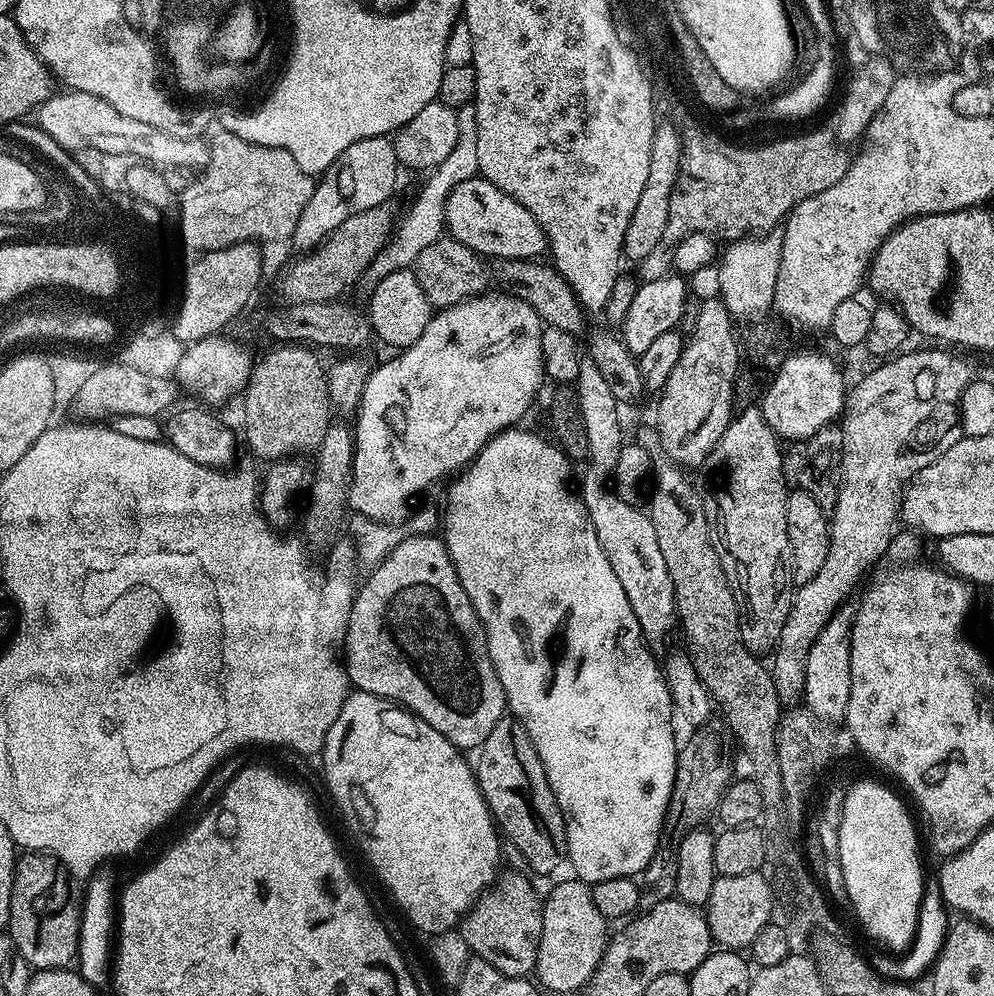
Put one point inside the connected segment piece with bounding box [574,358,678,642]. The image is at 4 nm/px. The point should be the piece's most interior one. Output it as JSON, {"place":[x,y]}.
{"place":[626,531]}

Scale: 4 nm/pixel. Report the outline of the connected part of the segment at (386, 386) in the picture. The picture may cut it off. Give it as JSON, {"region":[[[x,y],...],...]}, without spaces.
{"region":[[[511,294],[492,295],[472,296],[461,304],[439,309],[430,318],[426,330],[422,330],[422,338],[418,338],[418,342],[414,342],[399,354],[393,355],[396,356],[393,360],[388,360],[385,364],[378,365],[377,368],[373,367],[369,371],[368,379],[363,381],[361,388],[364,389],[360,392],[360,410],[356,414],[356,424],[354,423],[356,449],[352,459],[352,483],[348,486],[348,503],[353,509],[357,508],[356,512],[361,517],[377,520],[380,524],[403,525],[402,522],[407,518],[408,511],[410,511],[409,516],[413,511],[412,499],[419,492],[426,491],[431,484],[438,483],[443,476],[451,477],[471,464],[473,458],[480,453],[493,436],[497,436],[506,428],[519,425],[523,421],[520,419],[527,414],[528,407],[535,402],[536,391],[539,390],[540,383],[545,383],[546,380],[542,362],[542,334],[545,325],[541,321],[540,315],[518,297]]]}

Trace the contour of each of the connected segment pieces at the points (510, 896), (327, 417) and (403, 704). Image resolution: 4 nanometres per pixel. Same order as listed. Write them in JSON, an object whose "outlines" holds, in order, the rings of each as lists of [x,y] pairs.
{"outlines":[[[[506,872],[468,909],[458,931],[473,957],[490,962],[507,976],[527,977],[536,967],[544,905],[541,893],[536,893],[535,886],[522,873]]],[[[285,343],[283,346],[276,346],[273,352],[255,363],[252,377],[248,380],[248,387],[242,393],[242,399],[244,399],[244,436],[242,432],[242,440],[243,443],[245,440],[249,450],[254,455],[261,456],[264,462],[314,454],[322,446],[322,438],[326,438],[326,430],[334,423],[334,417],[332,417],[333,389],[328,382],[326,364],[324,368],[323,362],[311,351],[316,353],[303,343]]],[[[436,534],[411,535],[405,535],[400,543],[396,545],[396,549],[371,569],[372,574],[369,576],[368,581],[361,588],[359,585],[358,591],[353,595],[348,629],[344,635],[344,643],[342,645],[342,663],[348,670],[349,681],[359,691],[381,696],[383,700],[390,700],[394,704],[399,704],[401,708],[407,708],[415,716],[422,718],[430,726],[434,726],[434,730],[438,730],[438,734],[445,736],[455,748],[461,750],[472,748],[471,750],[476,750],[479,749],[482,742],[486,742],[486,734],[490,734],[490,730],[494,730],[496,723],[506,715],[502,682],[498,682],[498,674],[490,662],[488,643],[484,637],[484,628],[480,624],[478,614],[474,610],[466,590],[462,590],[462,582],[458,578],[456,567],[450,558],[448,548],[444,545],[443,539]]]]}

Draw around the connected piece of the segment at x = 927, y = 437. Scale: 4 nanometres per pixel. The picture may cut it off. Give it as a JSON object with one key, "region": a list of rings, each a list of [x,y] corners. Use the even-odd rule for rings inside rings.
{"region":[[[940,346],[932,347],[936,348],[924,348],[921,352],[905,351],[903,354],[885,359],[877,363],[880,365],[873,372],[866,373],[853,388],[851,385],[847,389],[842,423],[839,425],[842,432],[840,490],[830,518],[826,562],[811,579],[795,589],[792,609],[788,612],[786,626],[782,626],[780,642],[771,657],[772,681],[781,705],[795,705],[803,697],[806,664],[814,642],[822,634],[833,614],[849,603],[848,595],[859,586],[860,579],[893,547],[898,535],[896,523],[899,525],[902,520],[904,489],[912,483],[919,472],[930,466],[930,462],[946,454],[946,450],[950,450],[950,446],[954,446],[954,442],[958,442],[961,438],[960,399],[966,386],[972,383],[974,373],[962,357],[952,353],[955,351],[945,350]]]}

